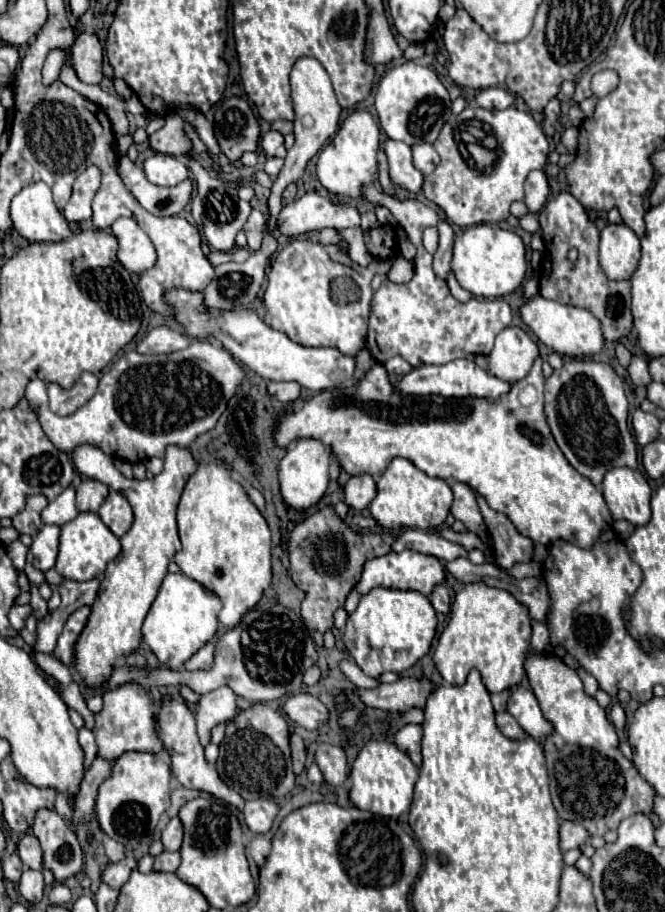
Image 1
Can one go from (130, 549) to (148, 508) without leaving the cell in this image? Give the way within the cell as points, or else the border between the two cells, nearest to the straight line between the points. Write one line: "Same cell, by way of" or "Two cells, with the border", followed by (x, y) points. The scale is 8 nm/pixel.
Same cell, by way of (138, 529)

